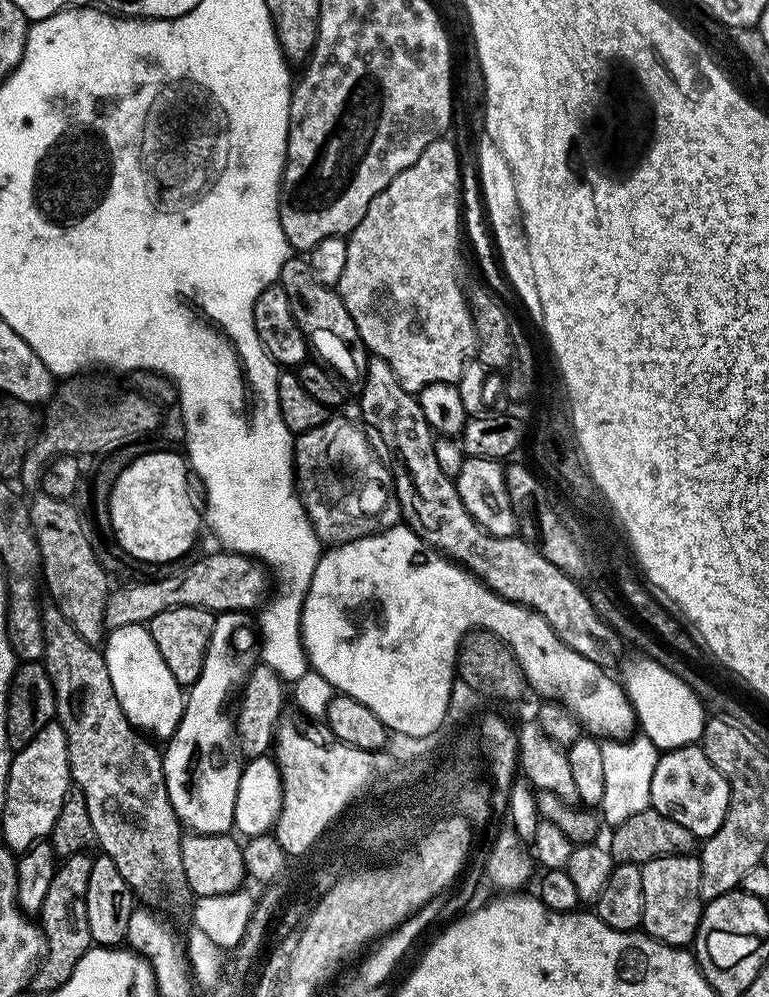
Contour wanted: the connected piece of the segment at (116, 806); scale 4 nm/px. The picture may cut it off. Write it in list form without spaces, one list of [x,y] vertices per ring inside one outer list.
[[[45,603],[40,613],[42,634],[46,638],[42,663],[54,686],[56,720],[66,734],[72,784],[80,788],[85,795],[86,807],[94,828],[95,843],[100,846],[99,851],[112,859],[114,866],[118,866],[118,874],[126,878],[133,893],[139,899],[141,896],[145,905],[164,903],[168,908],[176,908],[187,900],[188,904],[190,893],[186,874],[182,870],[180,849],[182,825],[174,814],[174,806],[166,790],[161,749],[156,749],[156,744],[151,739],[145,738],[133,728],[127,714],[123,712],[119,704],[119,694],[104,661],[103,651],[97,645],[86,642],[86,638],[82,638],[82,634],[78,634],[78,630],[74,630],[74,626],[66,622],[62,610],[58,610],[56,604]]]

